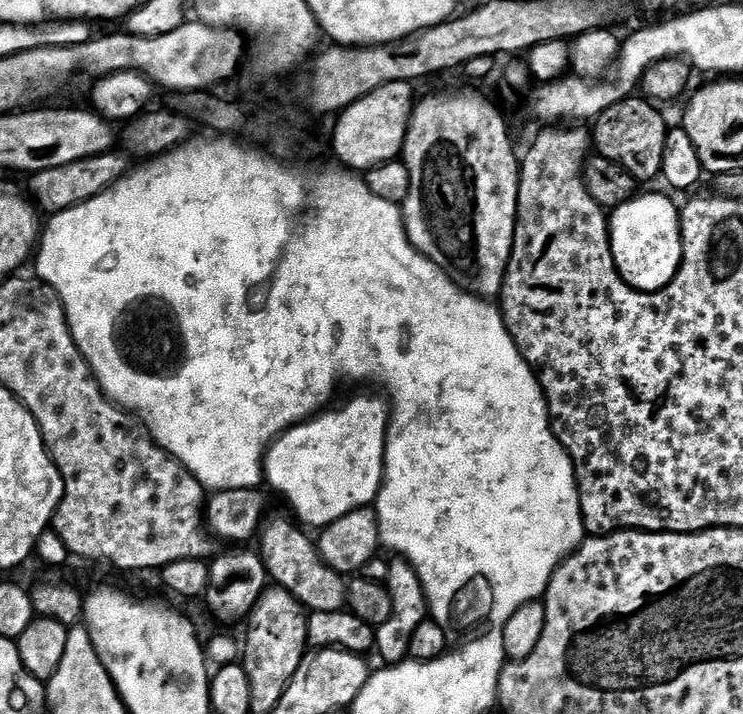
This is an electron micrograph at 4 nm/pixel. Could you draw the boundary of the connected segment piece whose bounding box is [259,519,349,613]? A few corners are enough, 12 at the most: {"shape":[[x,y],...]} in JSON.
{"shape":[[291,519],[267,521],[271,583],[309,613],[345,611],[349,581]]}

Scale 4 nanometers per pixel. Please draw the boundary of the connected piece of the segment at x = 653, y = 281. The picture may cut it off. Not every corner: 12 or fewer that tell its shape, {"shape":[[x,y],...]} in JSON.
{"shape":[[652,192],[611,209],[620,276],[662,290],[684,263],[682,212]]}

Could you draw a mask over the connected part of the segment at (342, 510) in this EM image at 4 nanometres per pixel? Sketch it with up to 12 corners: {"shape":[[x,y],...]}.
{"shape":[[360,396],[273,440],[266,484],[315,530],[375,501],[389,405]]}

